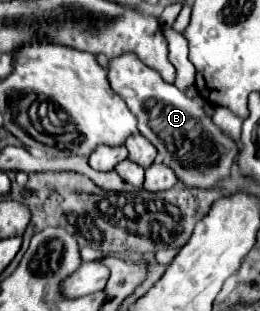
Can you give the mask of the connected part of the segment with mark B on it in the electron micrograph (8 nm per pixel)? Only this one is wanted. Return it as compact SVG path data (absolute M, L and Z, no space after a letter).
M134 54L110 60L108 80L112 90L138 116L138 130L142 136L156 146L156 162L170 166L180 182L190 188L214 188L220 180L230 178L238 156L238 144L208 116L202 96L196 94L188 98L174 84L164 82L156 70L142 64Z

